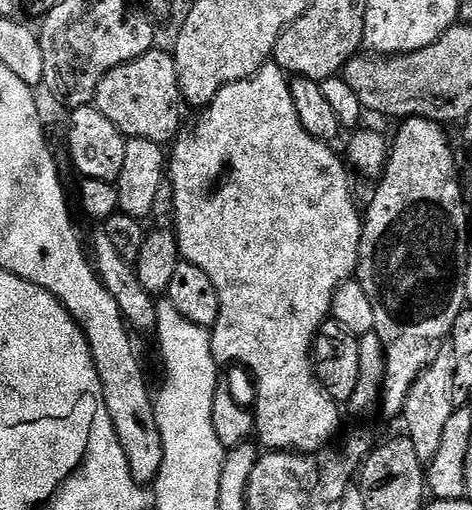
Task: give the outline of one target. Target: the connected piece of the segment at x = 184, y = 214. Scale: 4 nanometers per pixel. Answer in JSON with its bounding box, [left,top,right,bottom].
[167,61,363,453]

